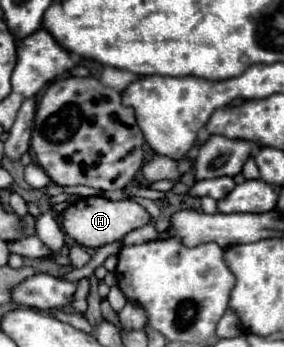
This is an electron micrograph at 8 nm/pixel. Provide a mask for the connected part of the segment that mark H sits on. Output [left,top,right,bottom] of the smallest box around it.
[62,195,150,249]

